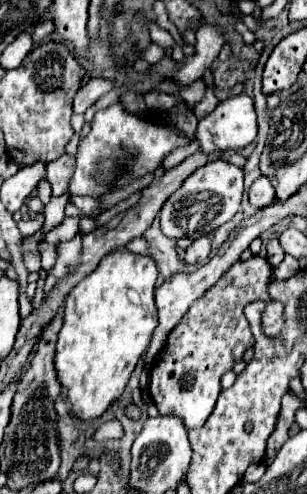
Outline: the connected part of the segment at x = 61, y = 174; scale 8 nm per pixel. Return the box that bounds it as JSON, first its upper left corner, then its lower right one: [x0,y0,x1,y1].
[46,153,76,197]

